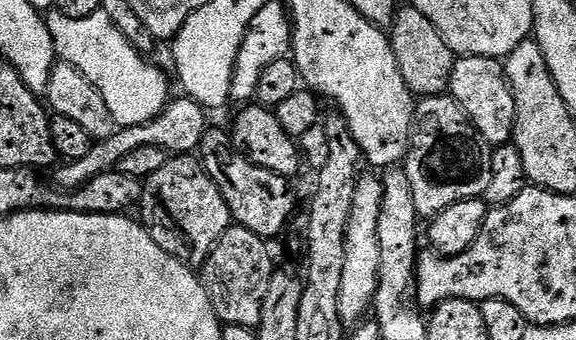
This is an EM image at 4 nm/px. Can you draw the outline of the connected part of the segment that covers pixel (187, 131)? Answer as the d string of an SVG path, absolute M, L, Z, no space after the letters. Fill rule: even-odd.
M180 96L177 102L176 99L169 101L161 114L154 116L154 120L146 124L134 124L113 129L111 136L93 144L90 152L82 156L82 160L74 160L61 165L61 170L56 174L55 185L65 192L82 188L90 180L94 180L94 176L105 174L127 163L131 154L142 148L162 148L172 156L191 155L199 151L202 136L210 129L207 117L209 118L209 115L204 107L197 104L193 98Z

